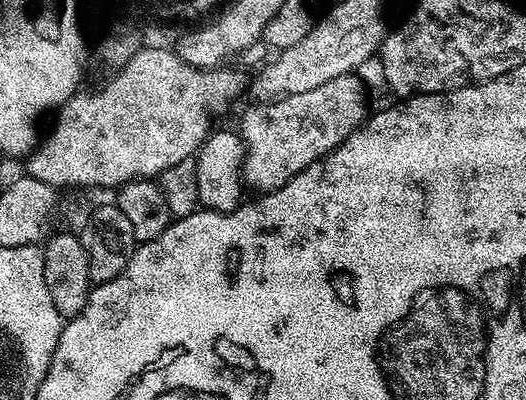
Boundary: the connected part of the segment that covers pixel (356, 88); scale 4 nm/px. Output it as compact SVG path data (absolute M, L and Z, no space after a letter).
M348 74L341 78L333 78L313 90L289 92L273 100L255 102L237 126L237 132L243 141L243 179L246 187L256 188L256 193L259 194L275 192L281 186L285 186L285 182L301 174L301 170L305 170L313 162L322 160L363 127L369 115L367 100L369 101L369 96L363 81L358 75Z

